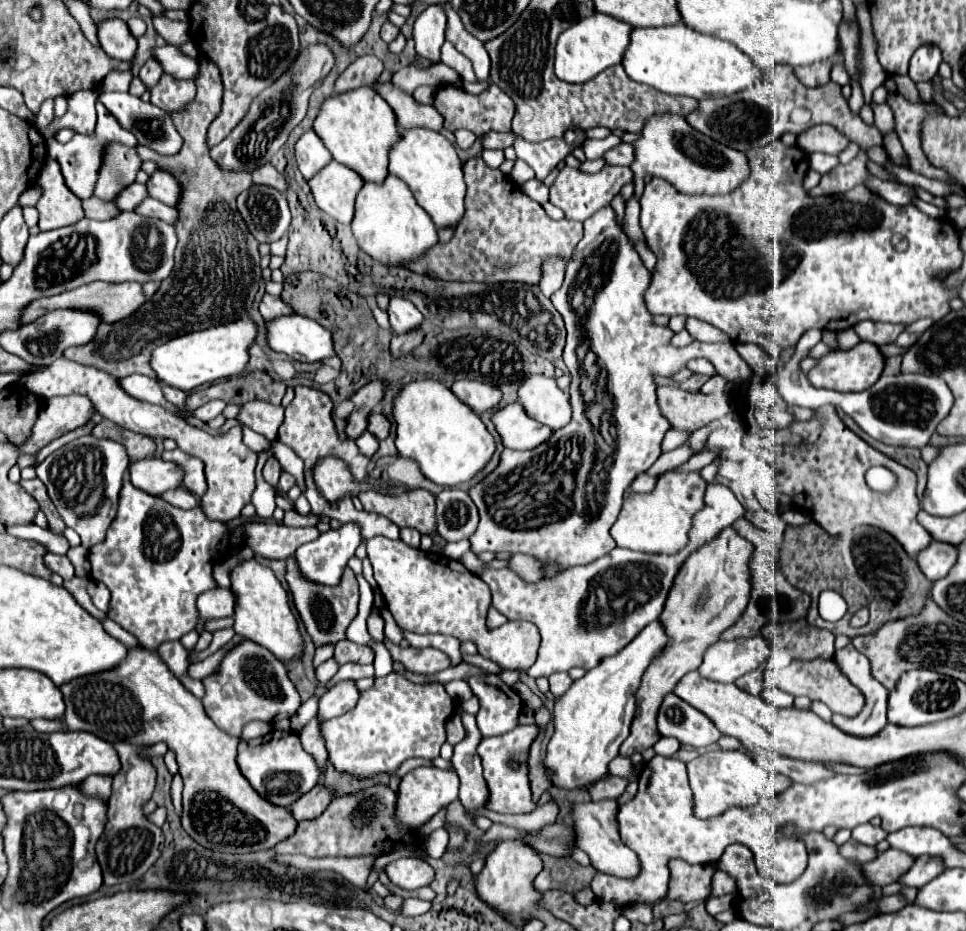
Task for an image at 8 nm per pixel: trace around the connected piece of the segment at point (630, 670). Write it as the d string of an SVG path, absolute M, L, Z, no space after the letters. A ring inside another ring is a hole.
M655 620L645 626L629 646L625 646L619 654L605 658L597 668L589 670L581 680L575 680L573 686L555 700L555 732L547 744L543 760L555 788L583 790L609 772L609 762L619 754L619 746L629 736L629 726L635 716L635 692L641 676L665 644L667 634Z

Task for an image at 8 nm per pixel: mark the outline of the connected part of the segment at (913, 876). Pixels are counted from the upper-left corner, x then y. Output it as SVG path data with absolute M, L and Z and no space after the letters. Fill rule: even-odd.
M919 856L913 864L913 868L899 880L905 886L915 886L921 888L925 886L929 880L937 878L941 872L945 870L945 864L941 864L941 860L937 860L937 856Z

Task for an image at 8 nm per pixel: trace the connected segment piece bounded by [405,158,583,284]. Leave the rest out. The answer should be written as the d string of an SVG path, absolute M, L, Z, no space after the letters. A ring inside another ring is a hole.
M471 158L465 162L465 184L467 184L467 196L465 196L465 216L461 224L457 224L455 234L449 242L441 244L437 242L421 260L413 260L413 264L405 264L407 270L425 274L439 280L457 280L457 282L525 282L525 284L539 284L541 278L541 264L547 256L563 256L571 258L577 242L583 236L583 224L581 222L555 222L551 220L543 206L525 196L501 170L489 168L481 158Z

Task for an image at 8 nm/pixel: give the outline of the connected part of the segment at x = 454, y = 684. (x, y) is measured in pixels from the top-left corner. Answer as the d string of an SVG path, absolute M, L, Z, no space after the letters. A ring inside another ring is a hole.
M451 680L451 682L445 684L445 690L447 690L447 694L449 694L457 704L461 704L461 702L465 702L465 700L471 698L471 690L469 690L467 686L469 686L469 684L463 682L463 680Z

